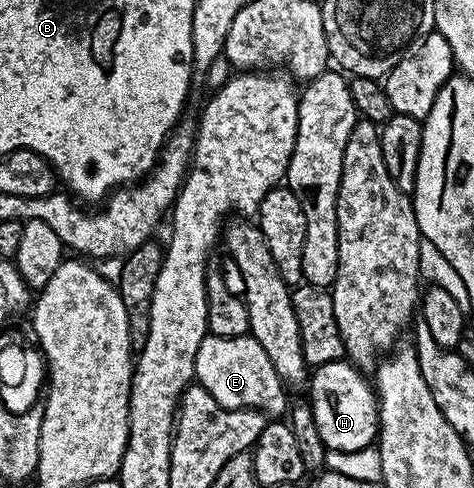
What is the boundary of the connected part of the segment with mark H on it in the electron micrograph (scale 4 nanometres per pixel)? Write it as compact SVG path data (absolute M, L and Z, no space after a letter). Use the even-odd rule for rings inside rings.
M350 360L334 361L318 366L310 374L309 386L311 385L311 397L309 404L313 411L313 419L317 423L317 431L321 431L321 439L326 443L328 450L339 453L359 453L367 444L376 440L379 432L379 403L377 394L367 381L359 373Z

